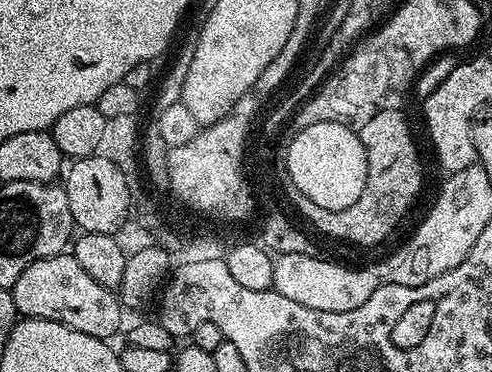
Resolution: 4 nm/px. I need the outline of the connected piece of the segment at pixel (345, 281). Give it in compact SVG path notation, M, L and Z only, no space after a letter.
M280 254L275 258L275 284L273 289L281 296L289 296L289 300L297 300L297 304L305 304L305 308L317 308L321 312L349 312L353 308L361 308L369 296L384 281L385 275L379 270L354 270L351 266L338 266L335 262L326 262L316 255Z

